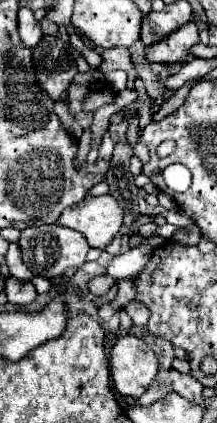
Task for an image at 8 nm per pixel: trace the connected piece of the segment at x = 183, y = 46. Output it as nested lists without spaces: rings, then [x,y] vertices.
[[[191,21],[185,27],[179,27],[173,35],[169,35],[169,39],[149,47],[147,59],[157,63],[177,63],[183,61],[191,53],[191,47],[197,43],[199,43],[199,27],[195,21]]]

